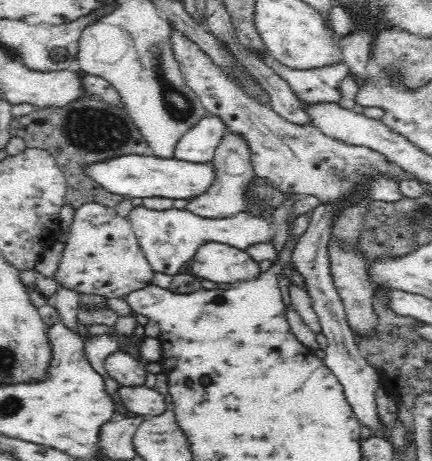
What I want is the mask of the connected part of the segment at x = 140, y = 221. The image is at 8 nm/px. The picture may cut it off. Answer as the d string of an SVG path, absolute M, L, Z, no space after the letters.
M134 206L128 210L127 223L139 254L146 261L149 269L154 273L164 272L164 274L172 276L184 272L180 271L181 268L186 268L187 260L192 256L195 248L203 242L219 242L240 250L272 242L272 221L260 214L249 212L248 209L214 218L201 217L187 210L177 210L176 208L148 210L142 206Z

